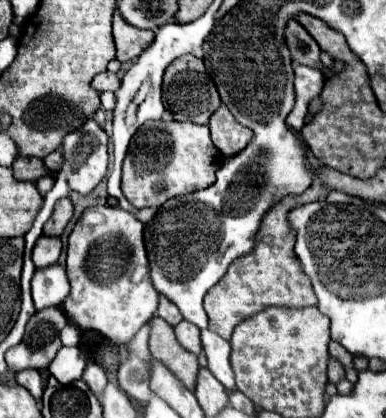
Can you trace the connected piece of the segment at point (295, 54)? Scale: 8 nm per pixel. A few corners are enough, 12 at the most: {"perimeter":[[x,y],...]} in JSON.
{"perimeter":[[288,20],[284,38],[292,62],[333,71],[320,62],[320,46],[296,20]]}

